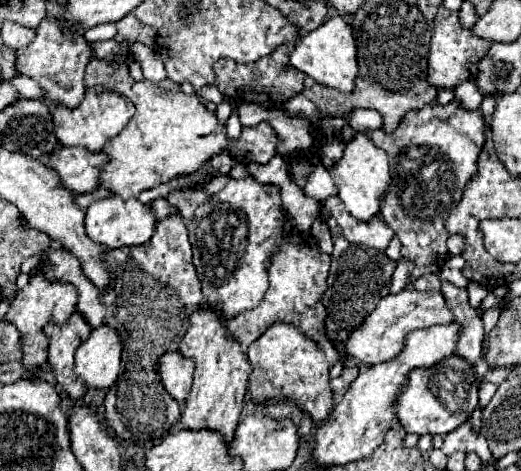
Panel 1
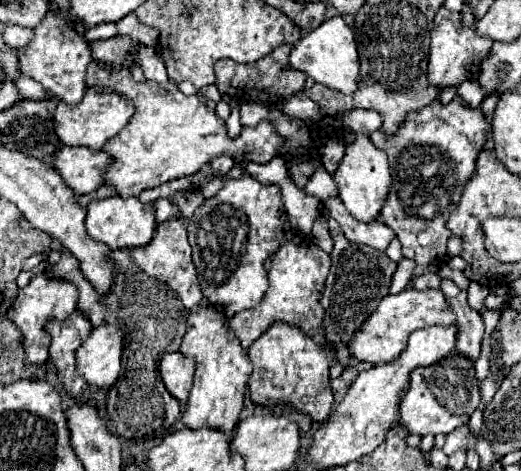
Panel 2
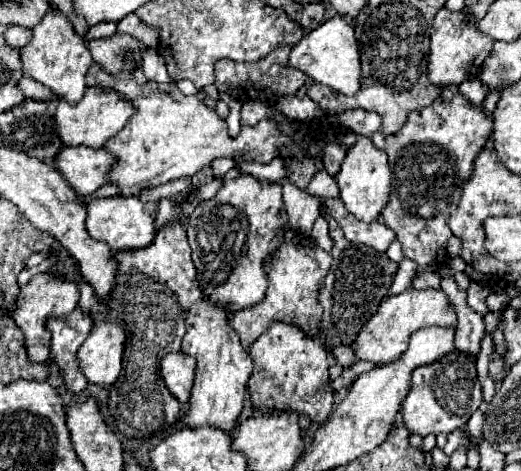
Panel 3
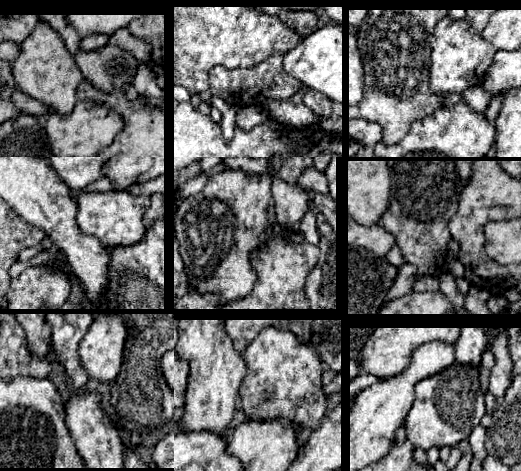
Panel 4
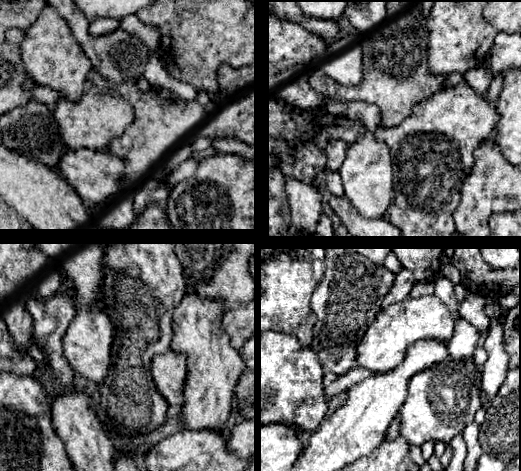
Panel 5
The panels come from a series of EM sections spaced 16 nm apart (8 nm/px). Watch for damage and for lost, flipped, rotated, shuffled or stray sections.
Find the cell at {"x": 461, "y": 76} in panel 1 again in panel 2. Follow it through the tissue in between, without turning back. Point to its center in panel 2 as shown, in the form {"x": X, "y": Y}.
{"x": 457, "y": 52}

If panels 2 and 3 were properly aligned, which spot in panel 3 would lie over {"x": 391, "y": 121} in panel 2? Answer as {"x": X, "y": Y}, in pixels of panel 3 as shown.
{"x": 391, "y": 121}

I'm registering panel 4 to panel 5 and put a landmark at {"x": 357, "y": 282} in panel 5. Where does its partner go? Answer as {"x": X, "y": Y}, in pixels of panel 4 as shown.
{"x": 361, "y": 276}

